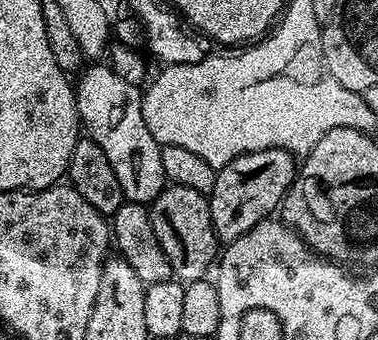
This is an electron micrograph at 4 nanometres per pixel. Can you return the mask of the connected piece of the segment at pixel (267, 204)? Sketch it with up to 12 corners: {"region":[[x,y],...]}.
{"region":[[253,151],[215,174],[209,195],[220,242],[280,208],[297,161]]}

